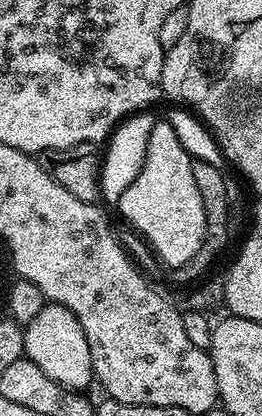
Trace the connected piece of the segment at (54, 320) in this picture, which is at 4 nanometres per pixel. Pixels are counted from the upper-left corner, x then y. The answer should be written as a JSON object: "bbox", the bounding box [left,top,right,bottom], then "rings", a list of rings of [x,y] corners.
{"bbox":[24,303,94,391],"rings":[[[45,303],[42,311],[30,319],[24,330],[24,356],[28,357],[38,367],[38,371],[46,371],[54,383],[63,389],[73,391],[87,390],[88,384],[93,384],[94,374],[90,359],[90,343],[86,331],[82,331],[82,323],[64,305]]]}

